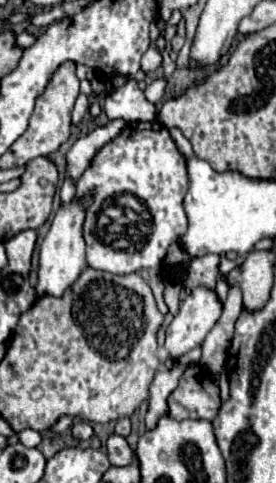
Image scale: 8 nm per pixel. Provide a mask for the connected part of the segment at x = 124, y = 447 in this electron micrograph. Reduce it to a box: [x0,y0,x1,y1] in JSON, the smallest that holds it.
[106,434,132,466]

